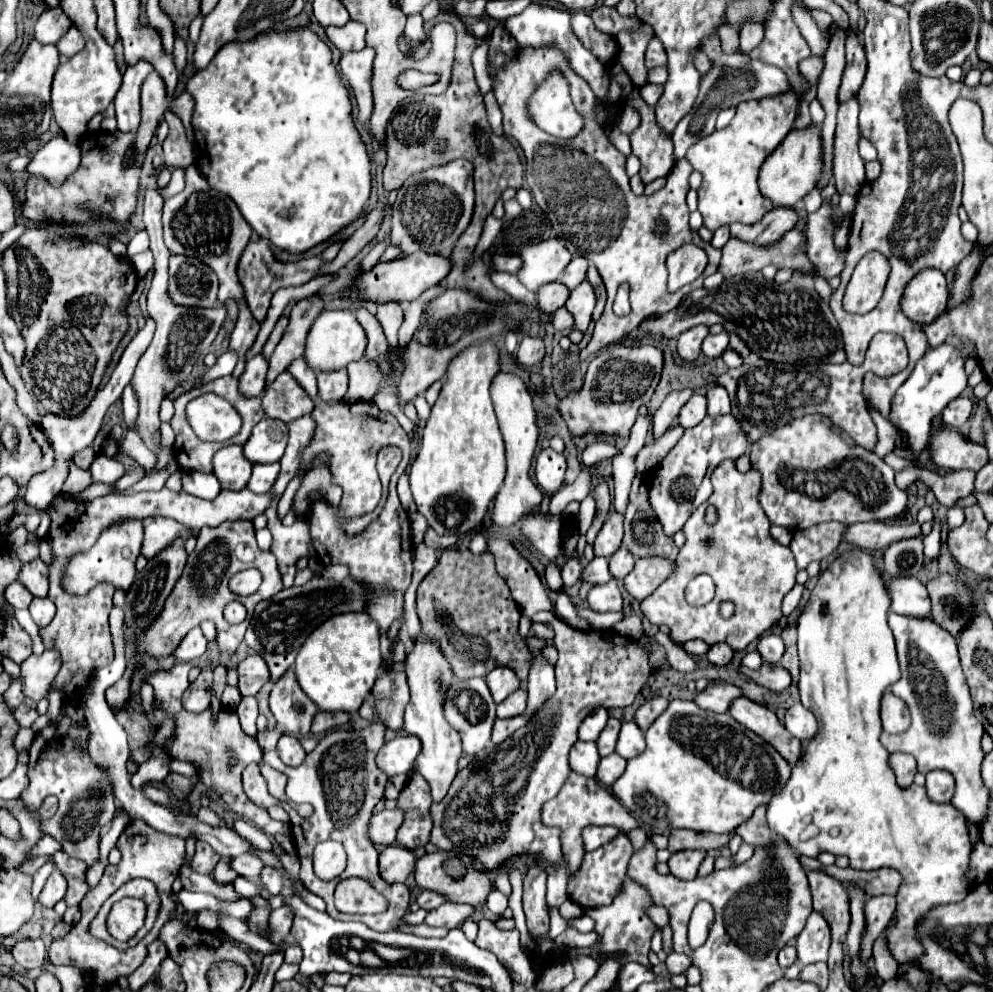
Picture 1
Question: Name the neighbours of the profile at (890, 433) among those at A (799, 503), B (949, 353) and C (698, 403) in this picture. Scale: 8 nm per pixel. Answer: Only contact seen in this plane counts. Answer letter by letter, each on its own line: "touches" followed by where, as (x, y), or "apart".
A: touches (877, 454)
B: touches (895, 426)
C: apart

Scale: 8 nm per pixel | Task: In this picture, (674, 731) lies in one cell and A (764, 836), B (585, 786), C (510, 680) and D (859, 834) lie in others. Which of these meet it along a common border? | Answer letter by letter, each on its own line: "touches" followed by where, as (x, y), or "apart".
A: touches (751, 815)
B: touches (624, 806)
C: apart
D: touches (781, 786)

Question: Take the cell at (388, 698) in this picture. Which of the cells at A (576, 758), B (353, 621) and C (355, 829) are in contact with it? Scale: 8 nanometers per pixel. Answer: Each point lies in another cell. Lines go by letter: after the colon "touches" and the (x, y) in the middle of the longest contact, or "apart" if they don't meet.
A: apart
B: touches (375, 681)
C: touches (381, 720)

